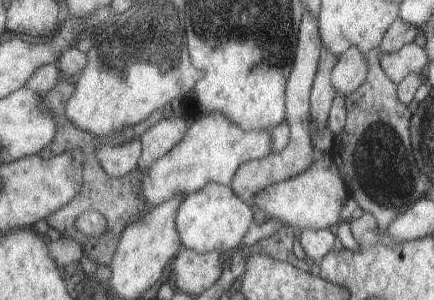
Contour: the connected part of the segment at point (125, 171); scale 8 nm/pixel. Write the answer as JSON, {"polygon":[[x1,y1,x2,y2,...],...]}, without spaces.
{"polygon":[[124,142,122,146,104,146,98,150,102,166,114,178,124,178,136,170,140,170,140,160,144,156,144,142]]}

